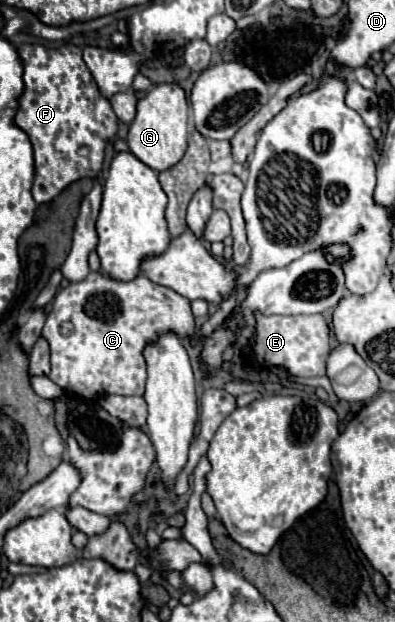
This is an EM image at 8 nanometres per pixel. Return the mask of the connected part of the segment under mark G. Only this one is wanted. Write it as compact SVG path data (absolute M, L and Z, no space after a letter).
M157 84L137 104L137 116L129 126L127 144L135 158L155 172L179 164L189 142L189 104L179 84Z

